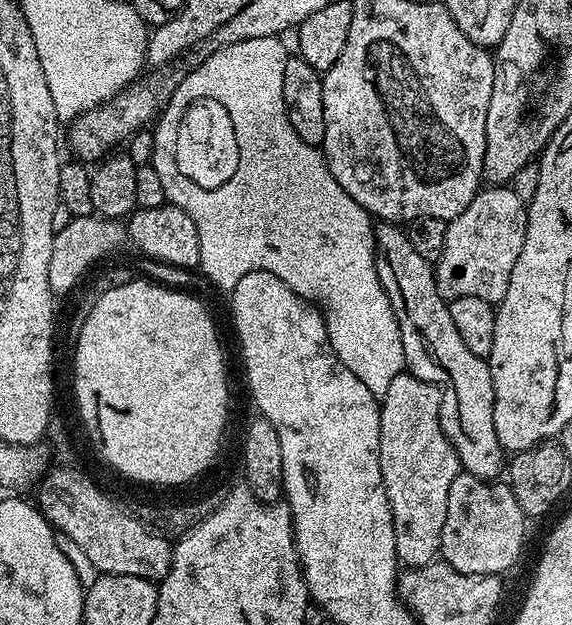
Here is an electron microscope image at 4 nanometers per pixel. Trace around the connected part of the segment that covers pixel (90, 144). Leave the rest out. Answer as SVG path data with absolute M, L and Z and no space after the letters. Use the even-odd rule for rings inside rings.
M172 63L166 67L156 68L142 79L132 81L110 101L76 117L70 122L68 129L71 130L68 133L66 130L65 133L66 144L68 141L72 151L75 152L72 154L84 163L98 162L100 158L114 150L111 149L114 145L122 146L136 131L150 126L153 118L167 106L167 100L174 95L177 86L182 83L185 69L181 66L182 64Z

